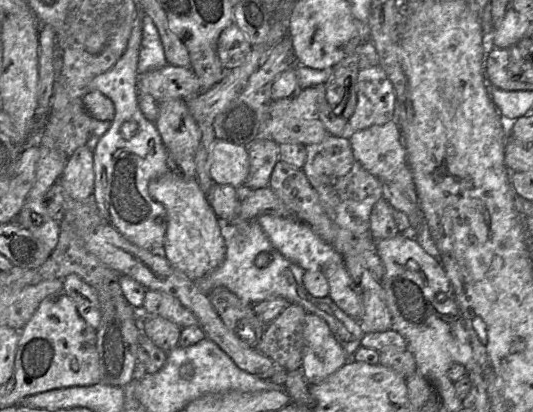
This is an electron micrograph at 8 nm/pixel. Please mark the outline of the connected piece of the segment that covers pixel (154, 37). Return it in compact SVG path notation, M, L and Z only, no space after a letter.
M150 16L142 17L142 41L137 65L138 74L161 68L168 64L156 25Z

